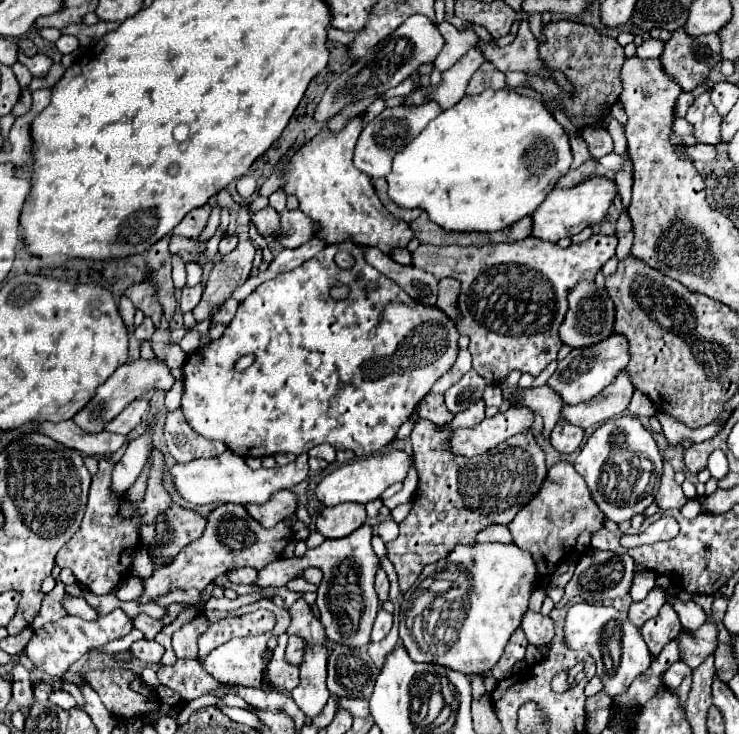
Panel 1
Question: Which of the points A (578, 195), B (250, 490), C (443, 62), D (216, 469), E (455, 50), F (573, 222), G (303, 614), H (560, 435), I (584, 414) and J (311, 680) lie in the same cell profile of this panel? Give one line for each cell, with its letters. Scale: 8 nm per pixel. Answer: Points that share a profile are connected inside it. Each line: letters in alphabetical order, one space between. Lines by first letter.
A F
B D
C E
G J
H
I

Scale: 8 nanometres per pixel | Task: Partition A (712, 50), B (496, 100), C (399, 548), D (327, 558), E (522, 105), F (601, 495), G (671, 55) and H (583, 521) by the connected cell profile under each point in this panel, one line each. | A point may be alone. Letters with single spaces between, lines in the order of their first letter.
A G
B E
C
D
F
H

